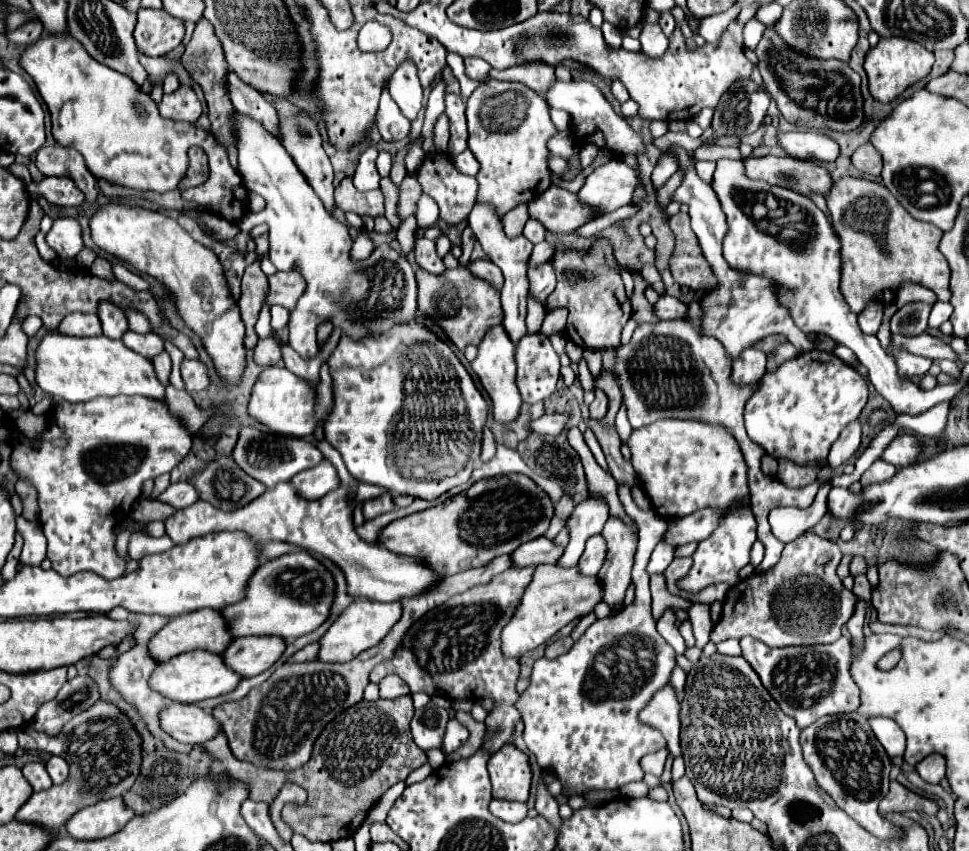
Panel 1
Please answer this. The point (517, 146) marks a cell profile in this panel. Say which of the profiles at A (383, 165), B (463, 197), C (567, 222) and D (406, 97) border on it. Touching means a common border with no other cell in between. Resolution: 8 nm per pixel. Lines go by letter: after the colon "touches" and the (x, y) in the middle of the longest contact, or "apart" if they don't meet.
A: apart
B: touches (477, 189)
C: touches (541, 193)
D: apart

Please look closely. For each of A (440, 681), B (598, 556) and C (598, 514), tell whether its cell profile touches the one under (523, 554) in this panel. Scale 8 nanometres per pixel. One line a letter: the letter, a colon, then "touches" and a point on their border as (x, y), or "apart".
A: touches (524, 566)
B: apart
C: touches (561, 555)

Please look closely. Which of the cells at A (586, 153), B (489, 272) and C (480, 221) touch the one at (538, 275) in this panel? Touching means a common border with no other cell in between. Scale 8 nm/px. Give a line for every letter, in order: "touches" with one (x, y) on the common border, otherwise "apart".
A: apart
B: apart
C: touches (528, 282)

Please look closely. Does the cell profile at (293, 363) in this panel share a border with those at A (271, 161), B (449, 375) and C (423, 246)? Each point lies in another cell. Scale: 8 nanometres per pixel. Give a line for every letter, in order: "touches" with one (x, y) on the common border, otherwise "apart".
A: touches (299, 353)
B: touches (335, 348)
C: apart

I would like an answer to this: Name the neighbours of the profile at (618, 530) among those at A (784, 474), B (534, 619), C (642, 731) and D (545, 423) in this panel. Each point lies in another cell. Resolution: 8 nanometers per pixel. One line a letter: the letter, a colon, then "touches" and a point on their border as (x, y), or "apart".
A: apart
B: touches (602, 587)
C: touches (635, 551)
D: apart

